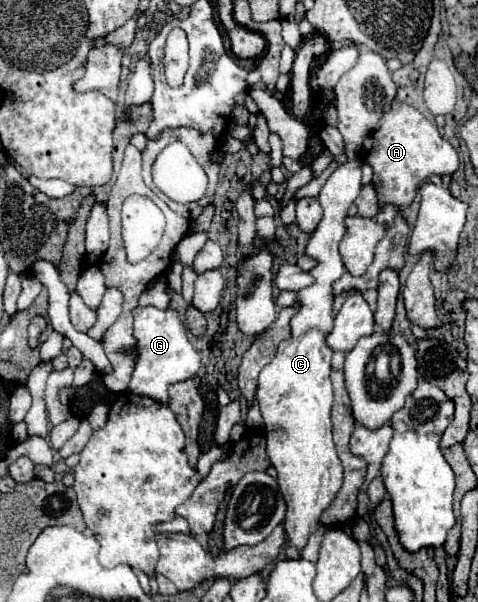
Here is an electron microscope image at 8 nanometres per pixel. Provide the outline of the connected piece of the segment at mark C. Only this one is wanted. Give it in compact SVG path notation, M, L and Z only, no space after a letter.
M347 161L343 165L339 165L333 175L327 179L327 183L323 185L321 193L319 193L319 203L325 211L321 223L317 225L317 229L309 235L307 241L307 249L305 255L315 259L317 265L309 271L315 277L315 283L301 289L297 293L297 305L299 311L295 313L295 317L291 319L291 337L283 339L277 347L277 353L273 357L273 361L269 365L265 365L259 373L259 385L257 385L257 403L265 421L265 439L267 439L267 457L271 461L271 465L277 469L277 481L279 481L279 489L283 493L283 499L287 503L287 515L285 515L285 531L289 535L289 549L287 549L287 559L297 559L299 551L305 547L309 535L317 529L319 517L321 513L329 507L329 503L335 499L337 491L341 489L343 483L343 467L339 461L339 455L335 451L335 443L331 437L331 403L333 403L333 387L331 387L331 355L333 351L327 347L325 339L333 329L333 283L345 273L341 255L339 255L339 241L345 235L345 217L347 217L347 209L351 207L351 203L357 199L361 191L361 161Z

